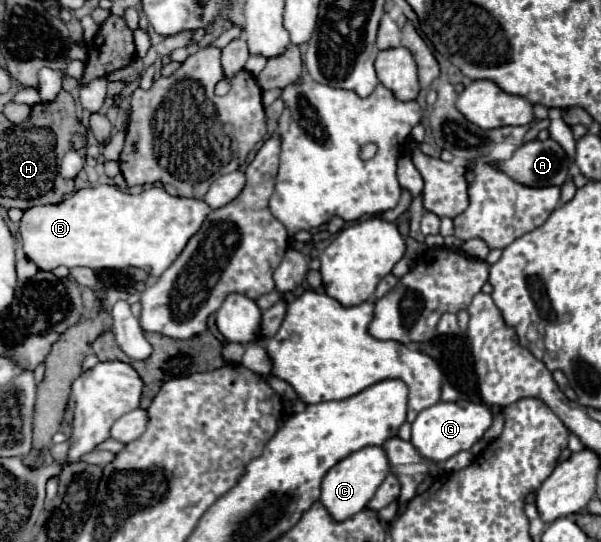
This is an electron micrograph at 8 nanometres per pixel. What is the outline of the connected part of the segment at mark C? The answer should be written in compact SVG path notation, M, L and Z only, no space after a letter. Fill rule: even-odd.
M364 446L356 452L352 452L350 456L346 456L344 460L340 460L336 466L332 466L324 480L322 480L322 494L320 494L320 502L326 506L326 510L330 512L330 516L334 520L346 520L350 516L354 516L356 512L360 512L370 498L374 496L376 488L384 482L384 478L388 476L388 458L384 458L384 448L382 446Z

